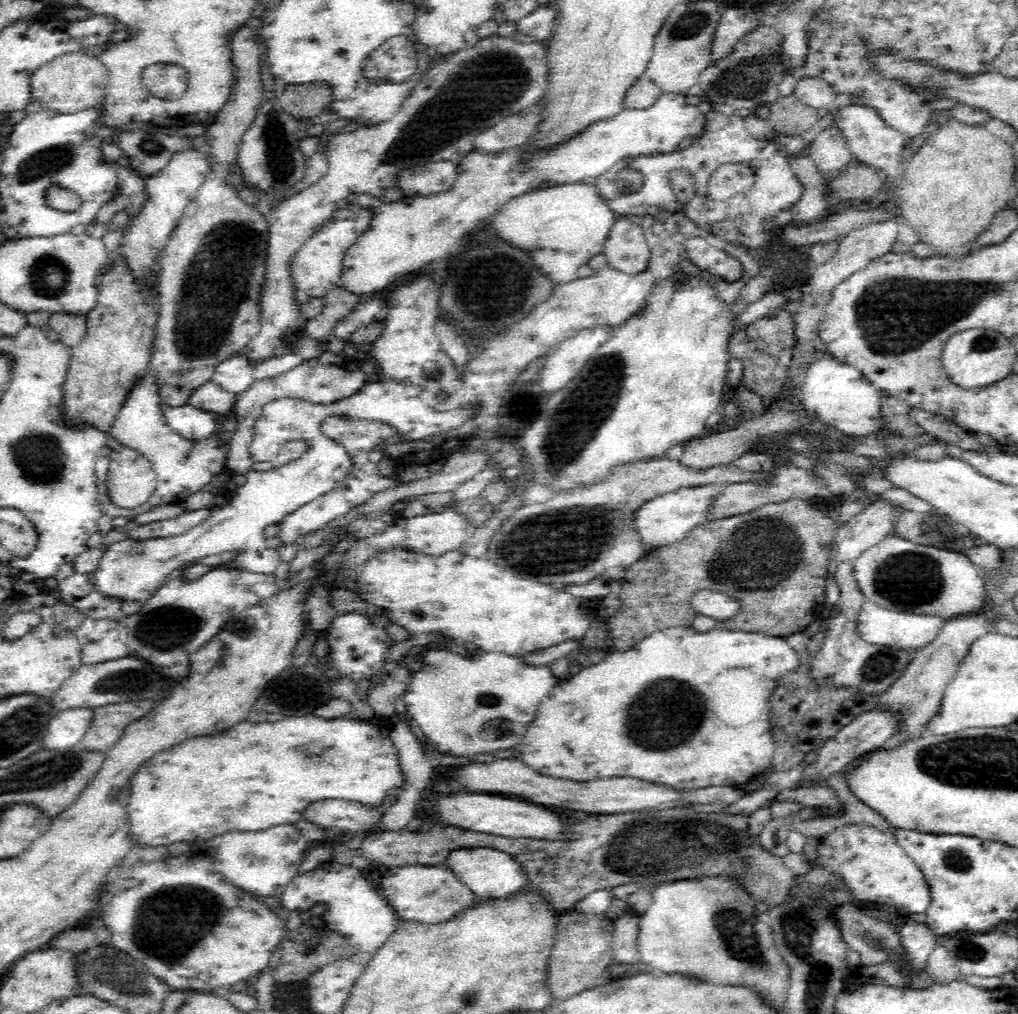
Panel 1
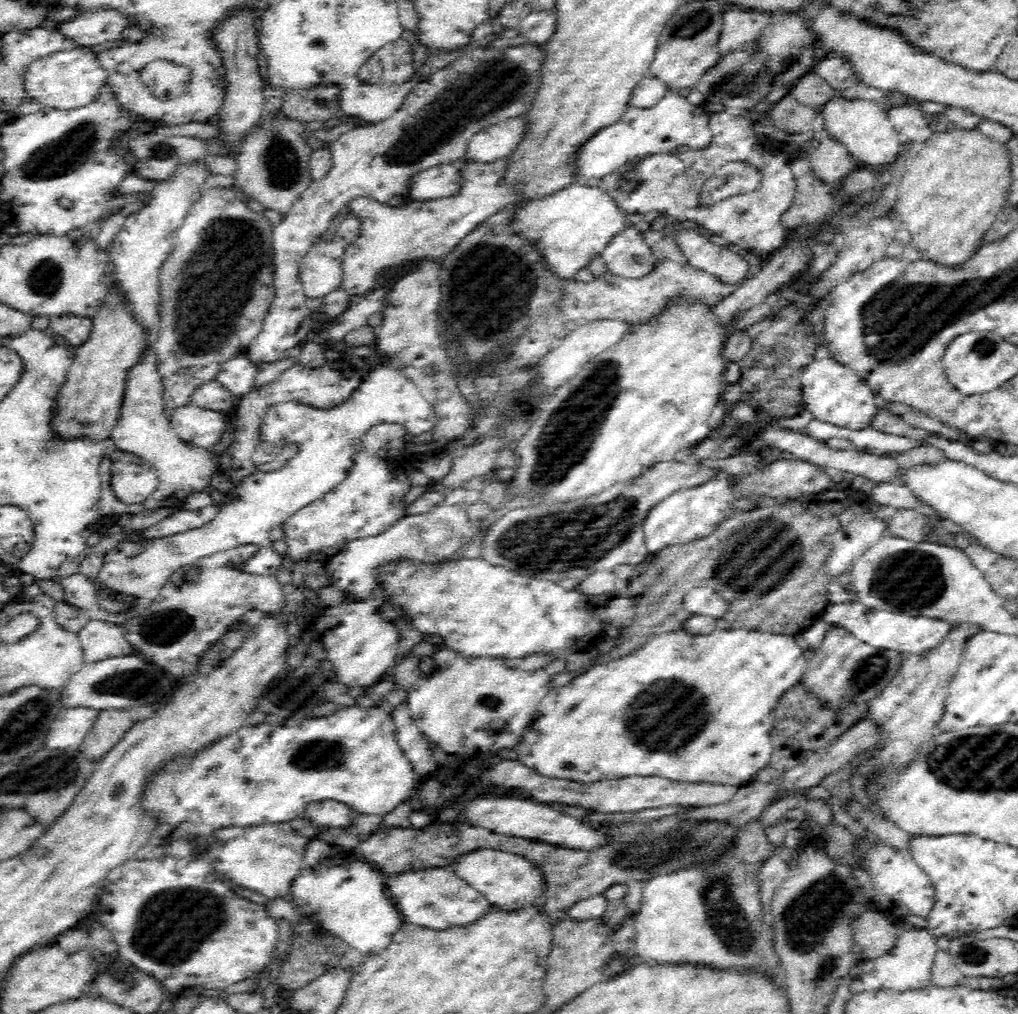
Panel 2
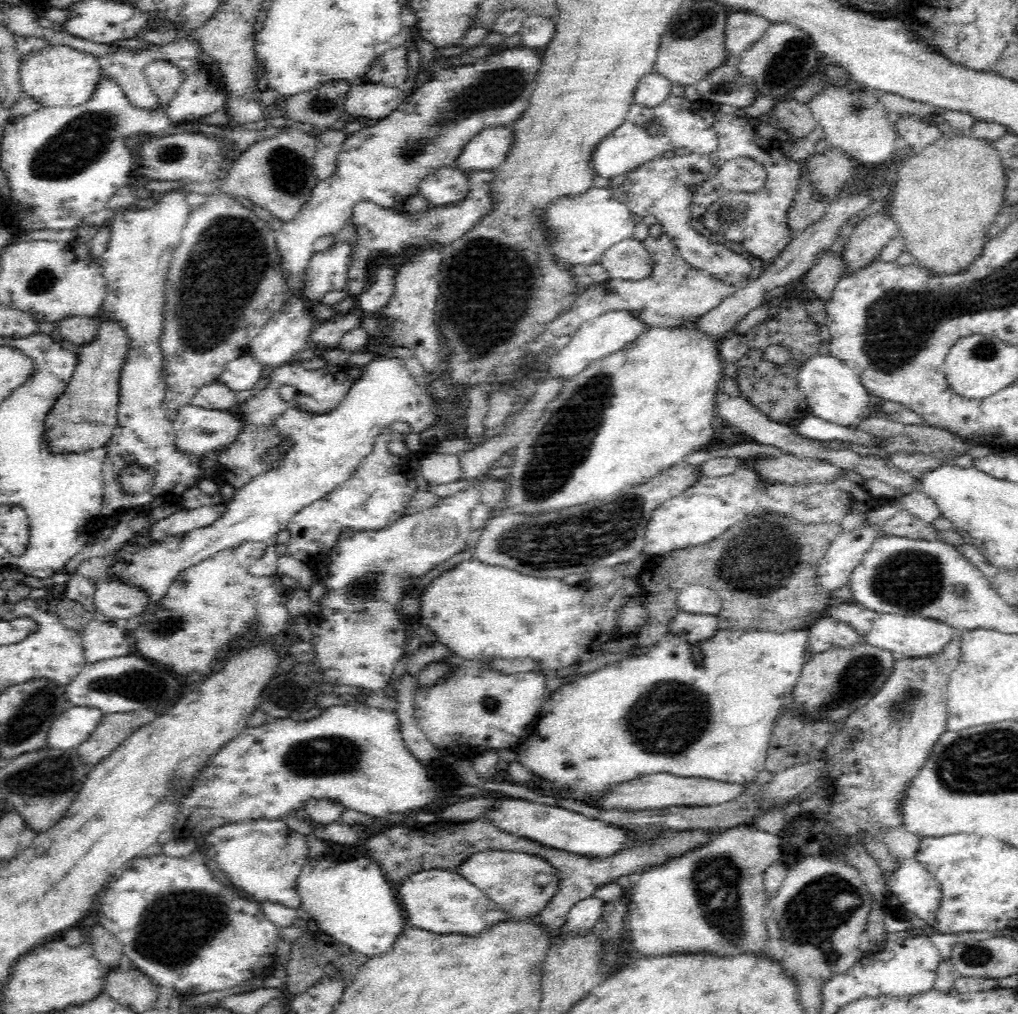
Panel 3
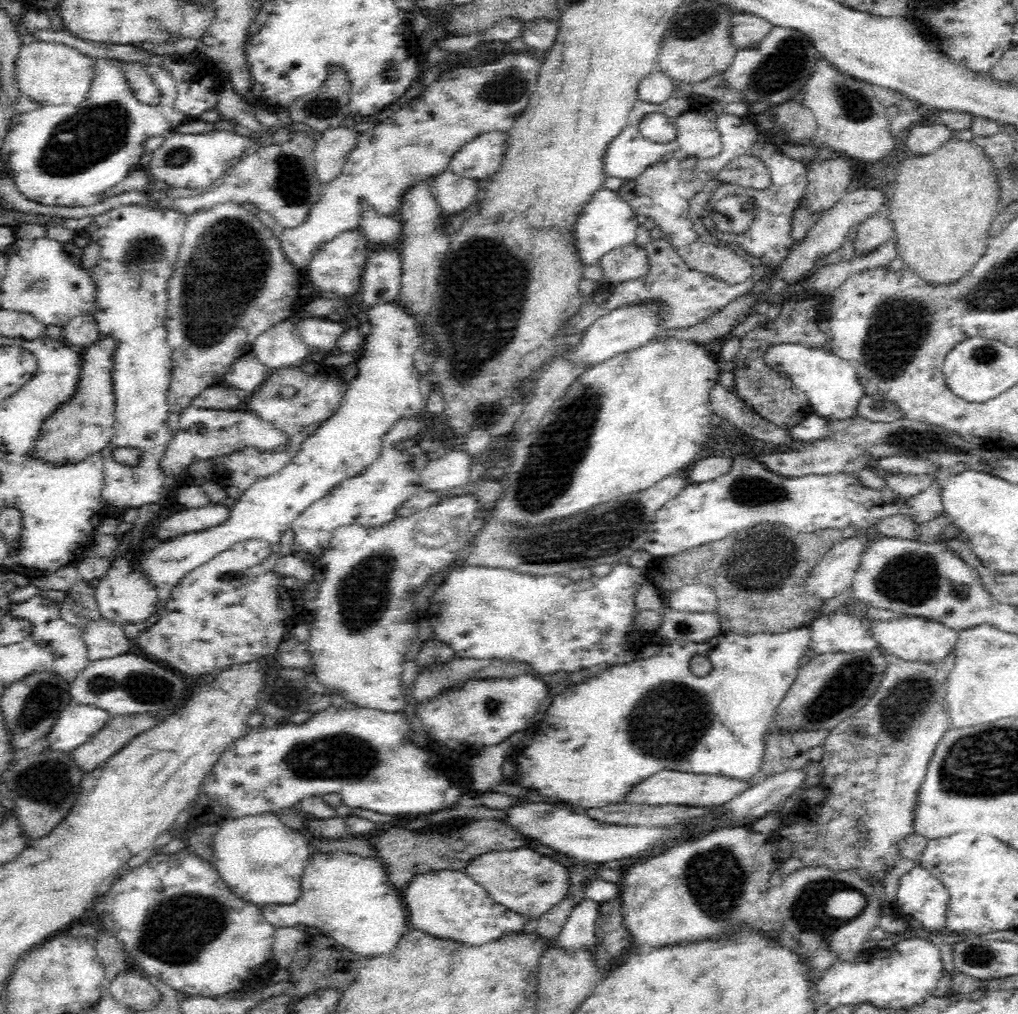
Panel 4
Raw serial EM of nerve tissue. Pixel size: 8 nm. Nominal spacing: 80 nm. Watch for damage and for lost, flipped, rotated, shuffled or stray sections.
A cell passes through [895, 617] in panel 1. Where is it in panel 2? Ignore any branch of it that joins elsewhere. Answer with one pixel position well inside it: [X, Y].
[904, 634]

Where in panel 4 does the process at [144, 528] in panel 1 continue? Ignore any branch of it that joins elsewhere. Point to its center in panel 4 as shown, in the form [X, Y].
[190, 520]

